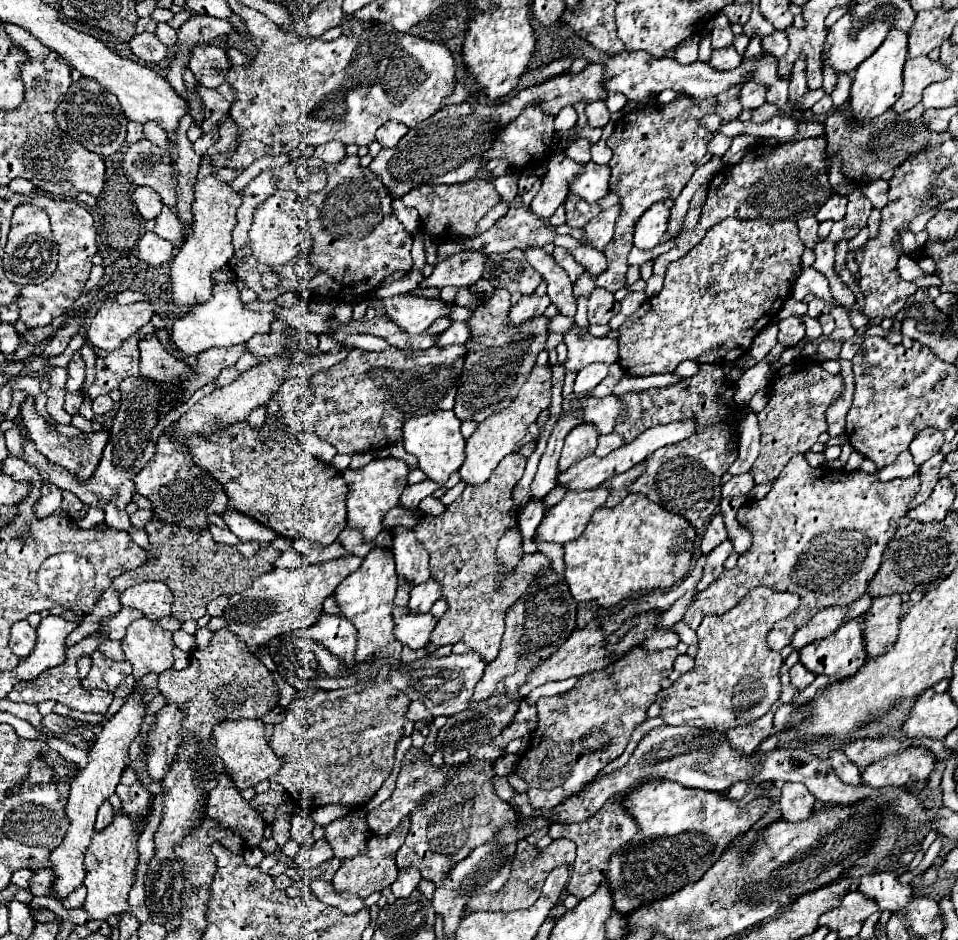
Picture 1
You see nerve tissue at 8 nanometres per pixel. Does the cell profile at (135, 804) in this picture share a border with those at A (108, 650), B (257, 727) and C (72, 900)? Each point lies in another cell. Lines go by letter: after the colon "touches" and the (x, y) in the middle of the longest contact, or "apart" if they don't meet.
A: apart
B: apart
C: apart

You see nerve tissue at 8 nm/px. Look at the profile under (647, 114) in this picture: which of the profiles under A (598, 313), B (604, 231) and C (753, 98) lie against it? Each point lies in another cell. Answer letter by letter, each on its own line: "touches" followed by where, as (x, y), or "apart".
A: touches (605, 289)
B: touches (614, 227)
C: touches (738, 98)

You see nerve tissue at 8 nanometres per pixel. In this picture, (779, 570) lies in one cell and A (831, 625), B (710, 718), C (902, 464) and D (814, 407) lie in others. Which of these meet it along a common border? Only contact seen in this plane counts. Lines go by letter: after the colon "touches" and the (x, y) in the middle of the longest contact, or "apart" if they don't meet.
A: touches (812, 617)
B: touches (773, 624)
C: touches (895, 478)
D: touches (788, 463)

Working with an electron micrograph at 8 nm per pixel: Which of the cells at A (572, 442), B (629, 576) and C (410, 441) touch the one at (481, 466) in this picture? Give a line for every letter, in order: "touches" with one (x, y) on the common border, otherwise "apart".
A: apart
B: apart
C: touches (465, 454)

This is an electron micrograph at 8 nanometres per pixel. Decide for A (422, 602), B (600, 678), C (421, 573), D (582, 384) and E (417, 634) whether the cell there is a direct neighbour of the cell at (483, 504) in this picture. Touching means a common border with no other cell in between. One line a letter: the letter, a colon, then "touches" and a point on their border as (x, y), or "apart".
A: touches (439, 583)
B: apart
C: touches (425, 549)
D: apart
E: touches (433, 630)

